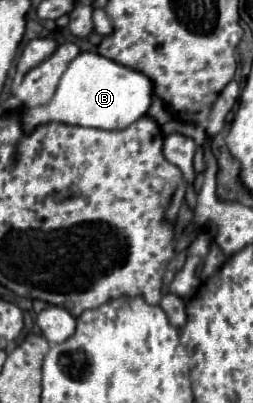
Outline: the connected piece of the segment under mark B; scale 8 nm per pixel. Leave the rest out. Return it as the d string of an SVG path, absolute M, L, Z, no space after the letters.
M79 53L63 73L53 99L47 105L37 109L27 109L25 125L35 127L39 123L67 123L79 127L97 127L97 129L125 129L147 113L151 107L153 91L151 81L125 65L119 65L99 53Z

